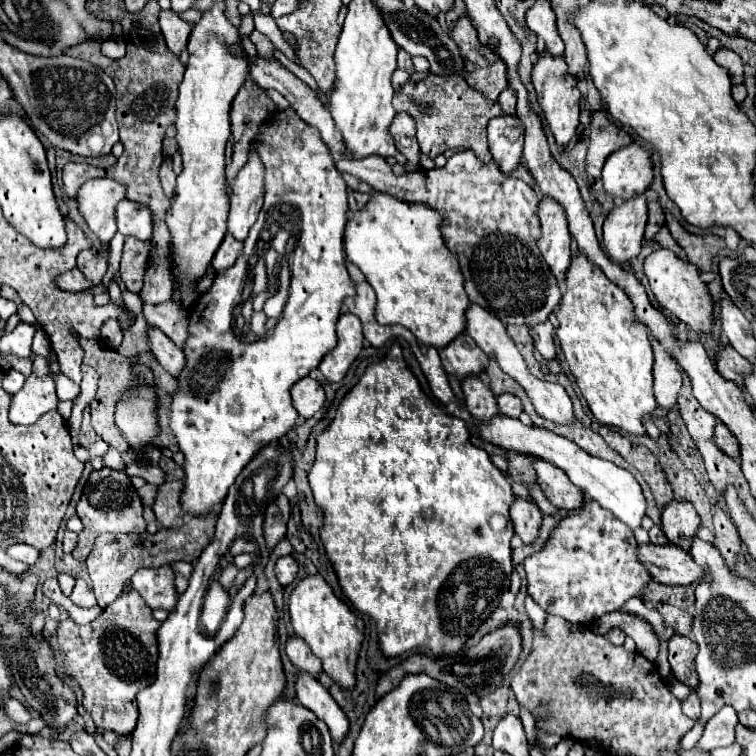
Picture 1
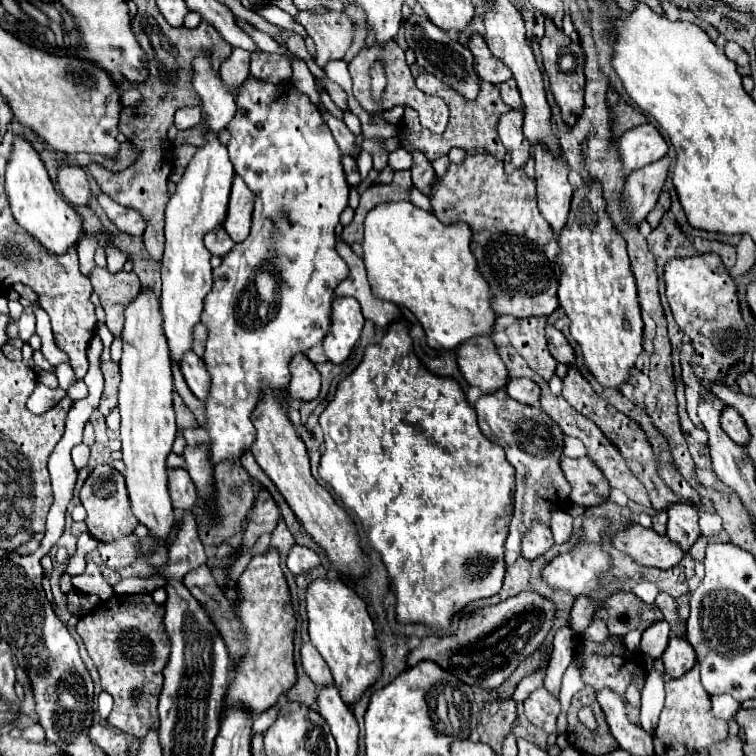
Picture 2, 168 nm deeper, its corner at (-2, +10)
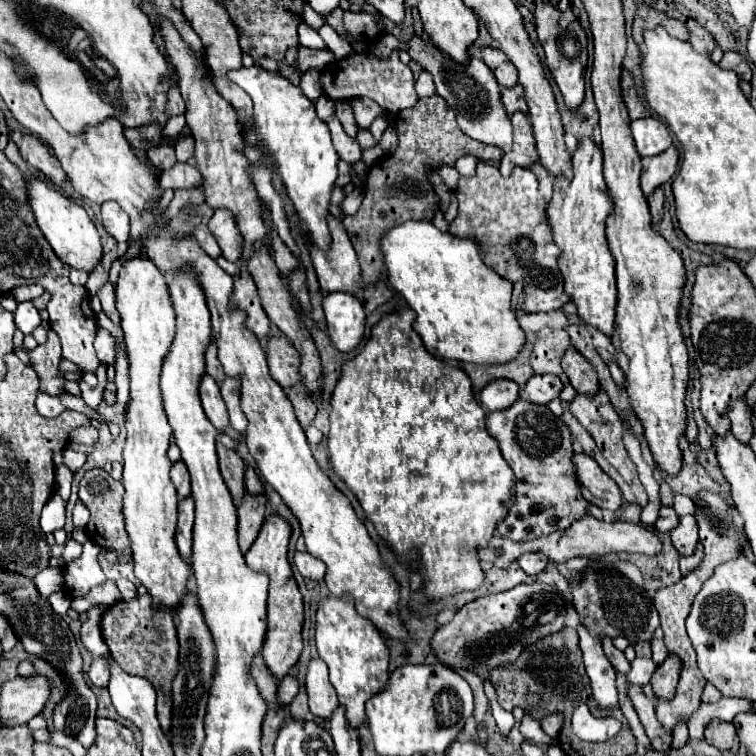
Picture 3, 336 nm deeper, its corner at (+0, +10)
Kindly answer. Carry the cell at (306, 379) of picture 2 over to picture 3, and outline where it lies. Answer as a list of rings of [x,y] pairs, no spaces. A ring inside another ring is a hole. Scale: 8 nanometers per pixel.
[[[270,336],[266,342],[266,358],[272,378],[282,386],[290,388],[298,384],[298,352],[290,346],[286,336]]]

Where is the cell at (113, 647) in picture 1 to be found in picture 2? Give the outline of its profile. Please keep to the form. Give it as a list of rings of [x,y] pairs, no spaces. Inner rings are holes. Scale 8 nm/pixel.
[[[150,594],[112,596],[92,612],[80,616],[76,632],[98,668],[102,690],[114,698],[108,724],[120,732],[144,738],[148,726],[158,726],[156,702],[162,690],[162,670],[170,654],[164,630],[164,606],[154,604]]]

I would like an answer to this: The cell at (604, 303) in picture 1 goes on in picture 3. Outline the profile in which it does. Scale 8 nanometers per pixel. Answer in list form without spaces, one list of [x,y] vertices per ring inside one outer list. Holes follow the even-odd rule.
[[[594,138],[578,140],[578,148],[572,156],[572,166],[572,180],[558,176],[558,180],[554,182],[554,196],[548,206],[548,220],[554,232],[554,242],[562,250],[558,266],[564,276],[564,288],[576,302],[582,322],[612,336],[616,278],[614,256],[606,240],[606,218],[612,212],[612,204],[602,178],[602,150],[594,142]]]

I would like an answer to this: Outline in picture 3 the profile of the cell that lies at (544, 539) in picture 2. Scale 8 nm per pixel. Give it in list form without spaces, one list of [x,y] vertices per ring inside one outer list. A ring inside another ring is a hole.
[[[522,554],[522,556],[518,558],[518,564],[520,564],[520,568],[522,568],[528,576],[538,576],[538,574],[546,568],[548,560],[546,560],[546,558],[540,558],[540,554]]]

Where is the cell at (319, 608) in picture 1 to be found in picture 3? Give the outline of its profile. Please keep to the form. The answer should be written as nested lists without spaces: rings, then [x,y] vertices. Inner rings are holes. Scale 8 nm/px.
[[[328,596],[318,604],[316,612],[316,648],[320,658],[330,668],[330,682],[338,694],[338,702],[346,710],[352,728],[366,722],[364,704],[368,698],[382,692],[388,684],[388,648],[382,634],[370,620],[362,620],[354,610],[350,596]]]

